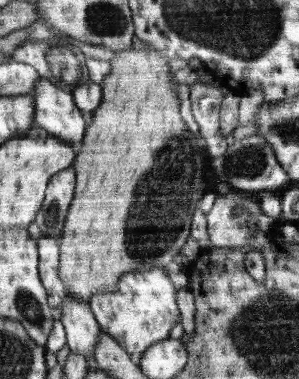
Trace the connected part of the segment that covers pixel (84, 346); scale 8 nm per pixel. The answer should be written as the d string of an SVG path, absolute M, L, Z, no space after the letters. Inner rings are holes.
M62 294L61 322L65 329L70 352L85 356L93 356L95 346L99 342L102 328L94 317L90 304L83 300L75 300L69 294Z

